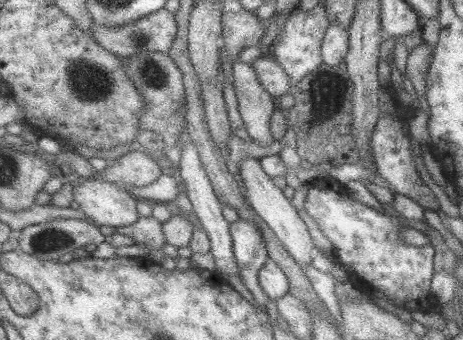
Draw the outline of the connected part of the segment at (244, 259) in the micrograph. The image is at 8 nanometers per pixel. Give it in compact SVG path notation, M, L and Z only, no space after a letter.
M239 219L229 225L233 239L233 254L238 264L239 278L252 293L254 301L266 306L269 295L259 282L260 268L269 260L261 231L249 221Z

